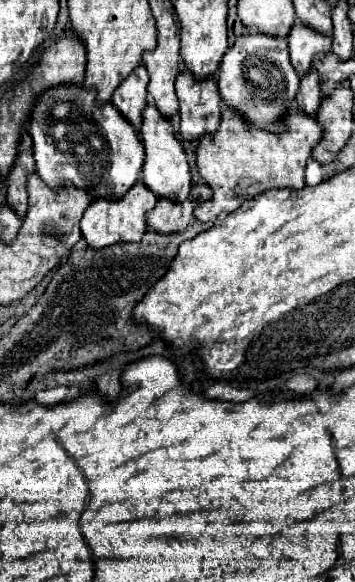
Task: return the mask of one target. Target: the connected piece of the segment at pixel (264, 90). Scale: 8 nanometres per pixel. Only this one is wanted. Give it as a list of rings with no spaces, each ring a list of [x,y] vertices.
[[[242,34],[236,38],[234,46],[228,48],[228,52],[222,58],[220,72],[218,72],[218,88],[222,100],[236,108],[252,126],[258,128],[270,128],[270,130],[282,130],[282,114],[294,106],[294,98],[300,86],[300,76],[290,64],[288,56],[288,40],[286,38],[272,38],[270,34]]]

